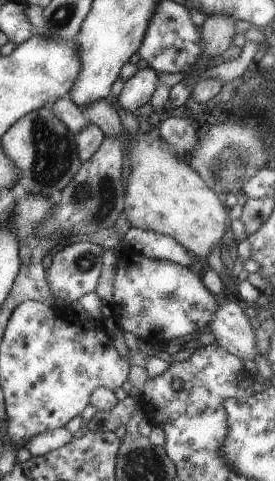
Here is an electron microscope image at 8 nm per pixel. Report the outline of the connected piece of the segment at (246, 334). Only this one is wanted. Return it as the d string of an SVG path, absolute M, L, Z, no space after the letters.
M220 297L217 309L214 310L207 326L214 336L214 343L218 343L241 360L253 360L253 356L258 352L254 338L255 330L244 315L243 309L243 304L237 305Z

